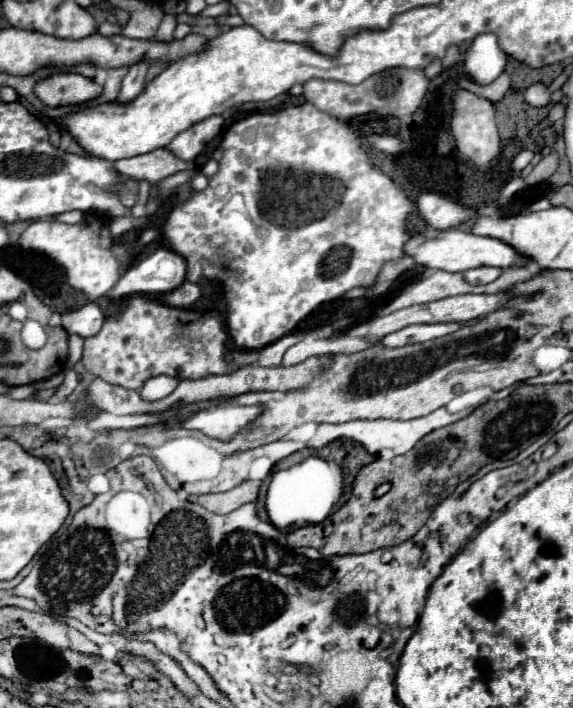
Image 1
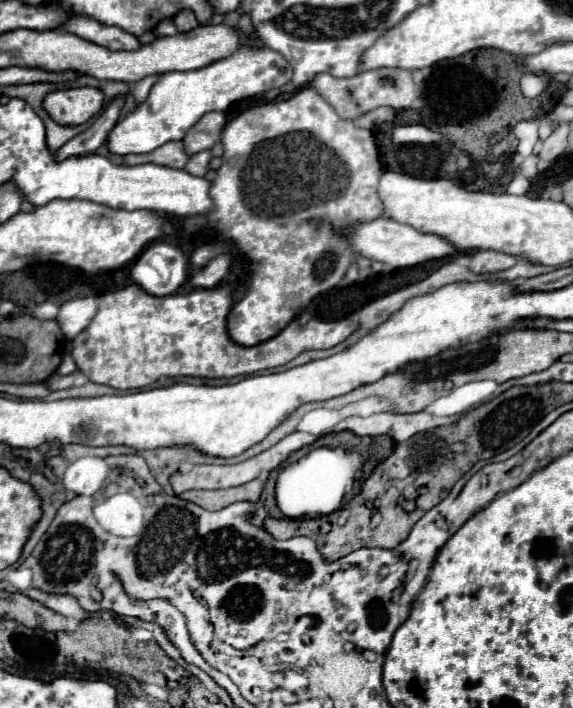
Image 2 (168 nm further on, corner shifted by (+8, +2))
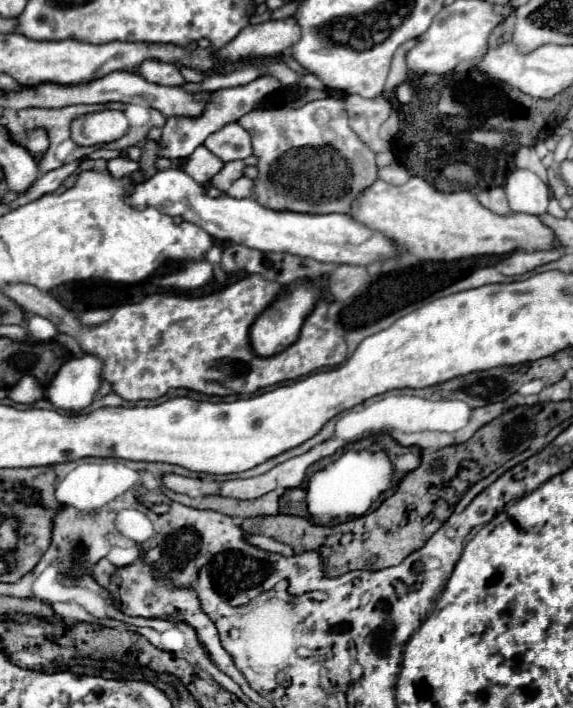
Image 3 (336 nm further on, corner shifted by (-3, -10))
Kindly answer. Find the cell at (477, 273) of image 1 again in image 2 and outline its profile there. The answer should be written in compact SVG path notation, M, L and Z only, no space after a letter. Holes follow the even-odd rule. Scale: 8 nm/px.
M486 250L486 252L474 252L470 256L468 268L474 274L494 274L494 272L500 272L500 270L506 270L506 268L514 266L516 262L518 260L512 258L512 256L508 256L508 254Z

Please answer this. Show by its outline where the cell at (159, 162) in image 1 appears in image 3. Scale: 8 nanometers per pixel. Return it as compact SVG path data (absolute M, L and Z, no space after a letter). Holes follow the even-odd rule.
M199 146L191 156L189 156L189 160L167 160L167 158L161 158L161 160L157 160L157 166L161 168L161 170L165 170L165 168L181 168L181 170L185 170L189 176L193 176L199 184L205 184L205 182L209 182L223 166L225 166L225 162L221 160L221 158L217 158L213 152L209 152L205 146Z

